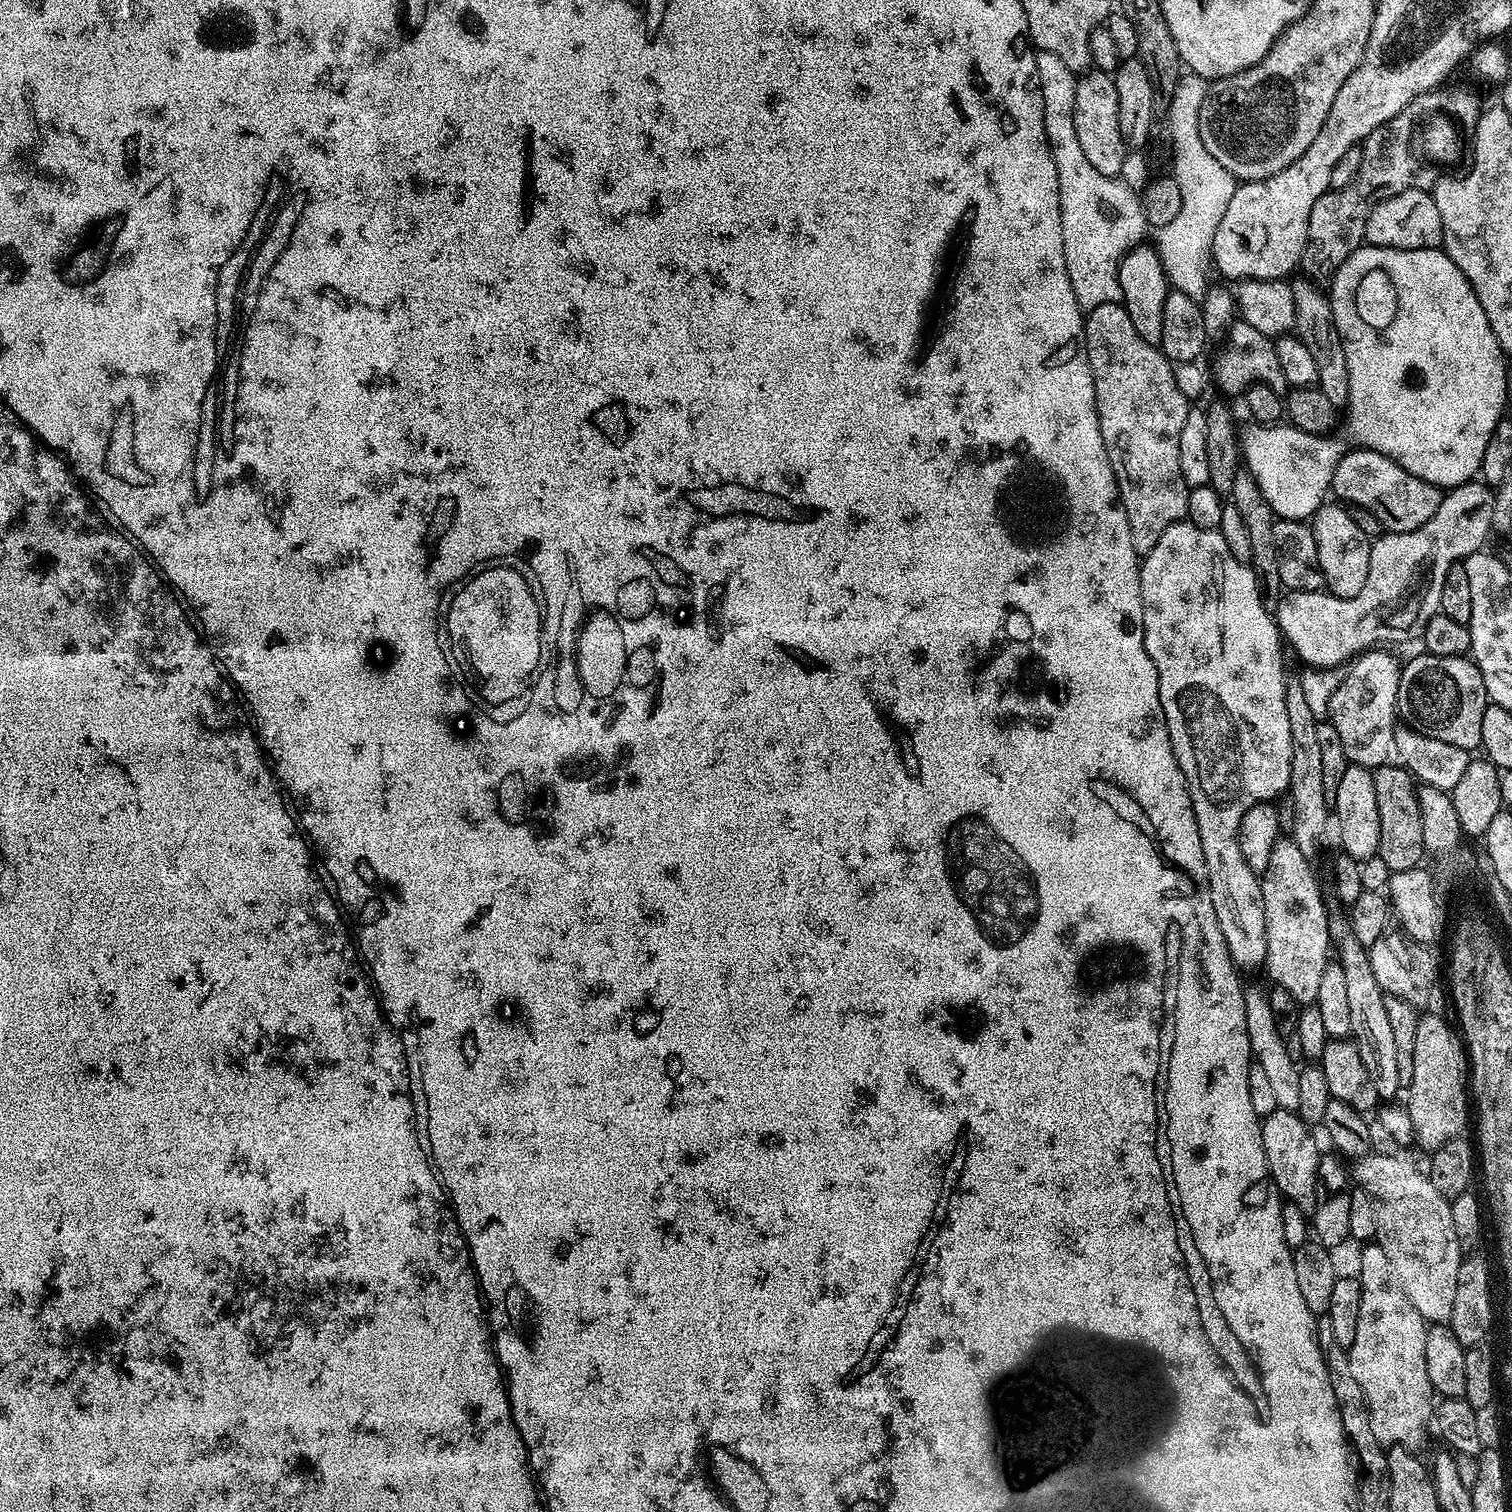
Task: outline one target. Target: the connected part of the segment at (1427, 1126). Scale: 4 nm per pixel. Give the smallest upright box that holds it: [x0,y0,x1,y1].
[1406,1016,1470,1154]

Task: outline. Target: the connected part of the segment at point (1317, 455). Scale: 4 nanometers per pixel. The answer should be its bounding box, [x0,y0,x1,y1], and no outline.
[1239,423,1341,521]

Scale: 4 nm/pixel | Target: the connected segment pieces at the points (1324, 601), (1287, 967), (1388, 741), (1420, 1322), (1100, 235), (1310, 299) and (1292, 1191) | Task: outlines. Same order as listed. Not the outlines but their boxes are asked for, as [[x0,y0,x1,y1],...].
[[1274,479,1496,670],[1260,838,1330,1005],[1327,651,1402,770],[1346,1242,1434,1451],[1036,52,1144,310],[1291,279,1350,410],[1260,1108,1322,1214]]

